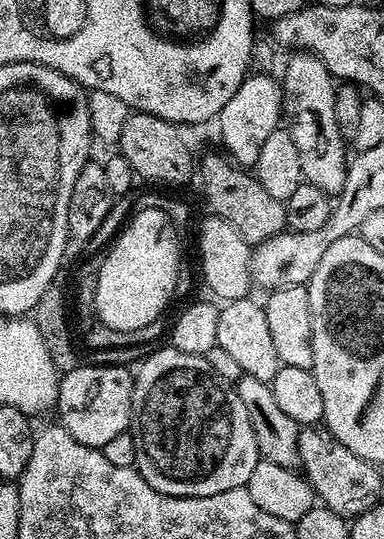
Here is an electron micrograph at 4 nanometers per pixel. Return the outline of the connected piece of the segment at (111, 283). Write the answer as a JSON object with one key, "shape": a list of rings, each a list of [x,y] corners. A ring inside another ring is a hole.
{"shape":[[[140,208],[136,210],[137,214],[128,222],[128,227],[124,230],[124,235],[113,244],[108,250],[108,255],[103,255],[100,263],[100,271],[96,277],[96,316],[98,321],[106,324],[106,328],[114,328],[118,332],[130,332],[138,328],[146,328],[157,321],[156,317],[168,306],[168,301],[172,298],[172,293],[176,290],[176,281],[180,278],[180,237],[181,235],[175,228],[165,210],[160,208]]]}

